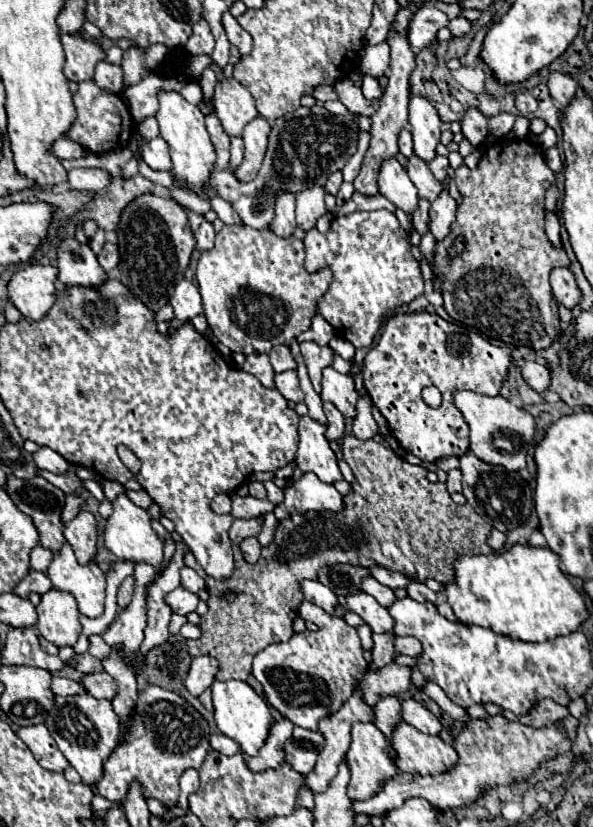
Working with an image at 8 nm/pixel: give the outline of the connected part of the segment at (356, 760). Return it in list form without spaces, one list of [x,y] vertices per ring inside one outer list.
[[[374,723],[352,725],[352,743],[346,751],[346,765],[350,769],[352,779],[348,783],[346,795],[358,801],[372,797],[372,793],[376,793],[376,789],[380,789],[380,785],[388,781],[388,777],[394,777],[398,773],[396,765],[392,763],[392,755],[392,749],[388,749],[388,737]]]

